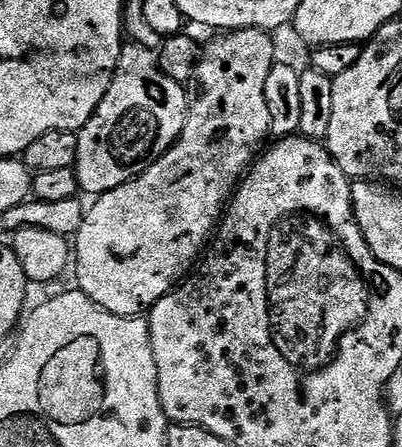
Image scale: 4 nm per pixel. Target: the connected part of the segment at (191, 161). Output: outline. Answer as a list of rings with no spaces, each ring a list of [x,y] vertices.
[[[232,30],[215,36],[207,47],[204,45],[193,79],[199,91],[190,99],[183,135],[146,172],[124,186],[98,195],[84,213],[81,228],[73,235],[73,274],[75,270],[78,289],[101,308],[122,318],[146,315],[200,261],[231,195],[256,161],[259,145],[271,134],[269,108],[265,105],[265,80],[277,62],[271,38],[274,37],[266,30]]]

